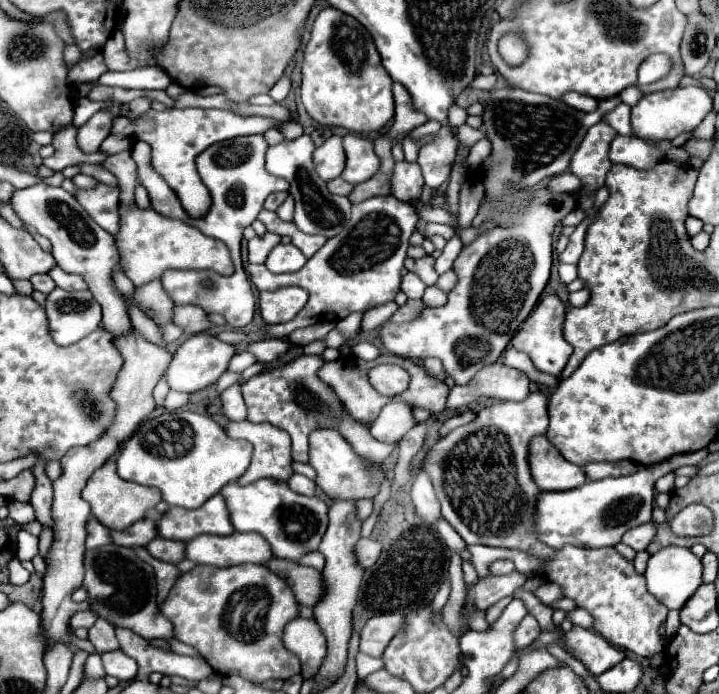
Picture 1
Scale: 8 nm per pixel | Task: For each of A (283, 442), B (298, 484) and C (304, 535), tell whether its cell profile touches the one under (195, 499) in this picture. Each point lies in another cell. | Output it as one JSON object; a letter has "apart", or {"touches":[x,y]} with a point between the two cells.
{"A":{"touches":[241,439]},"B":"apart","C":{"touches":[226,484]}}

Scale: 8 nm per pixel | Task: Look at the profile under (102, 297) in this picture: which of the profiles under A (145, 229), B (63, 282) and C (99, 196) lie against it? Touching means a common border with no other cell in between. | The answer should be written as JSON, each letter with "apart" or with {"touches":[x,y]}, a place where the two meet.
{"A":{"touches":[117,250]},"B":{"touches":[74,273]},"C":{"touches":[91,217]}}

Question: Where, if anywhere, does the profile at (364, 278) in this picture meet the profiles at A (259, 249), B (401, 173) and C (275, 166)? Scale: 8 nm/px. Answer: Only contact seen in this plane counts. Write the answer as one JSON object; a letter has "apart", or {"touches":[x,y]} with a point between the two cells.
{"A":{"touches":[257,263]},"B":{"touches":[401,199]},"C":{"touches":[346,223]}}

